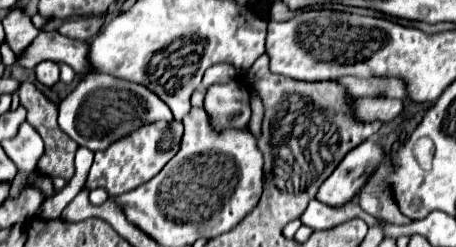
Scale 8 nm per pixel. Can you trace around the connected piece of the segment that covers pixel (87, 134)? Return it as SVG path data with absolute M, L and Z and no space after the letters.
M88 71L80 79L76 89L66 99L62 99L58 119L60 129L64 129L64 133L68 133L80 147L88 147L90 151L104 151L118 139L140 129L142 125L156 121L174 121L172 111L156 93L138 83L122 81L96 71Z

